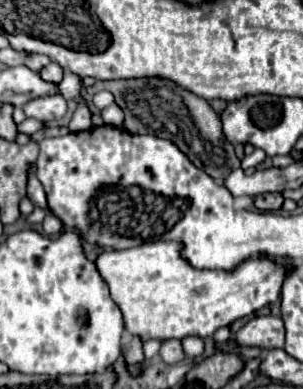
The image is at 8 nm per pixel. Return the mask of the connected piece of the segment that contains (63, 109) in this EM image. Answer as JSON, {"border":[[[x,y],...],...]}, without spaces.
{"border":[[[61,95],[49,97],[49,99],[33,99],[23,107],[27,117],[33,117],[37,121],[53,121],[53,119],[61,119],[67,113],[67,101]]]}

